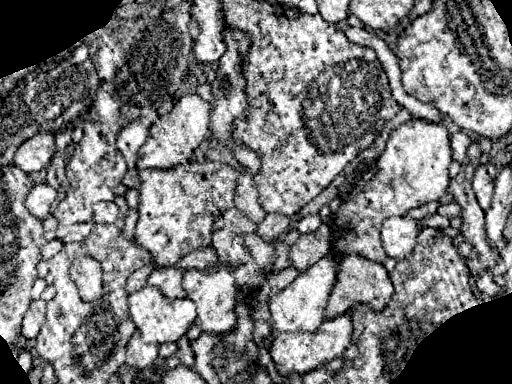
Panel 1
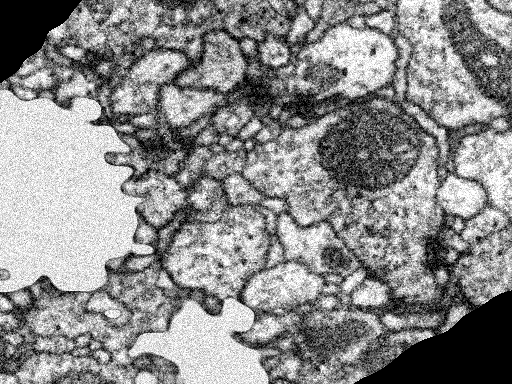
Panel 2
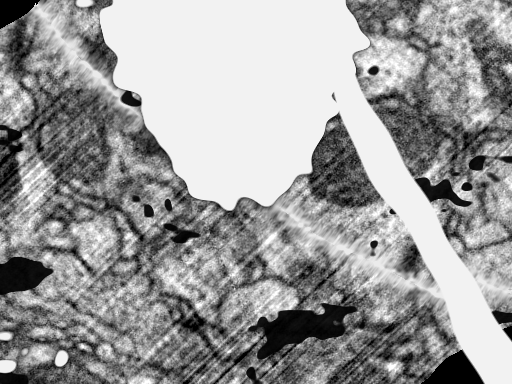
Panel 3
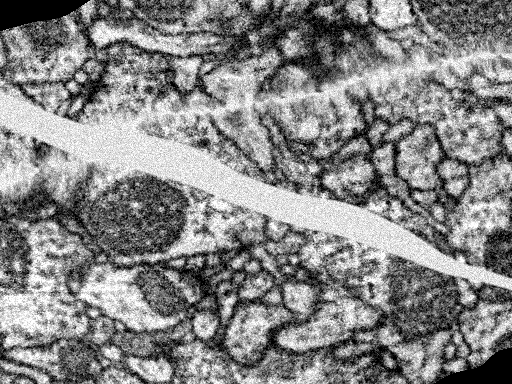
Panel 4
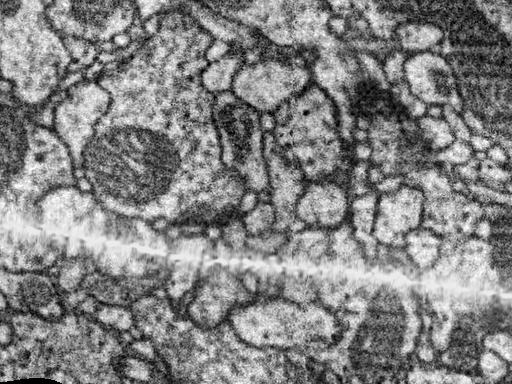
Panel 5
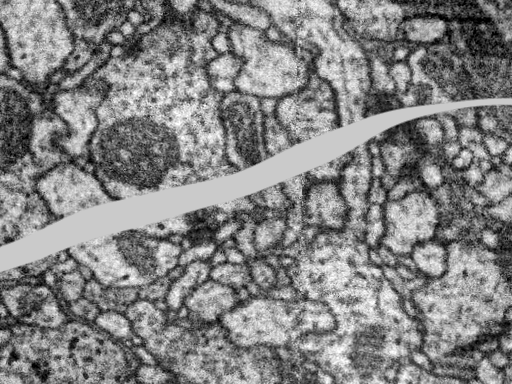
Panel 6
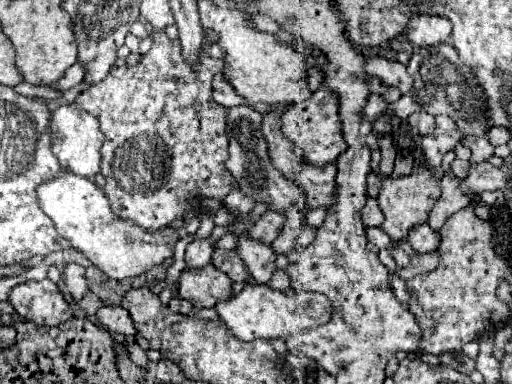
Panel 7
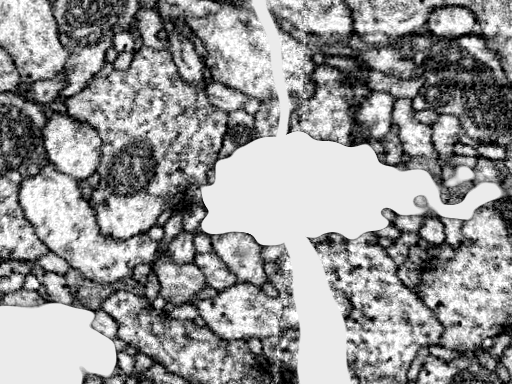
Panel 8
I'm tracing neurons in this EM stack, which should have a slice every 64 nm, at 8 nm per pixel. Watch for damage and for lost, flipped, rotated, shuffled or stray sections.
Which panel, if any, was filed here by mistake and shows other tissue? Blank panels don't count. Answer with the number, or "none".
none

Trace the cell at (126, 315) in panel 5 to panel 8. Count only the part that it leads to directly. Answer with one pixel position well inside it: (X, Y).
(102, 325)

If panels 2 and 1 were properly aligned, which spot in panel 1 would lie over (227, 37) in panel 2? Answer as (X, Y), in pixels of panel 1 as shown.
(385, 281)

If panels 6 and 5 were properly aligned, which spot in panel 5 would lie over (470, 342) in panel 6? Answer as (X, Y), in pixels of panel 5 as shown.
(474, 333)

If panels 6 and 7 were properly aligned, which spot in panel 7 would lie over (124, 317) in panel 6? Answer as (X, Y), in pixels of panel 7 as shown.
(122, 309)

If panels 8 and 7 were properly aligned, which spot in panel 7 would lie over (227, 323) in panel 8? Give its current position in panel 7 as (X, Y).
(247, 319)

